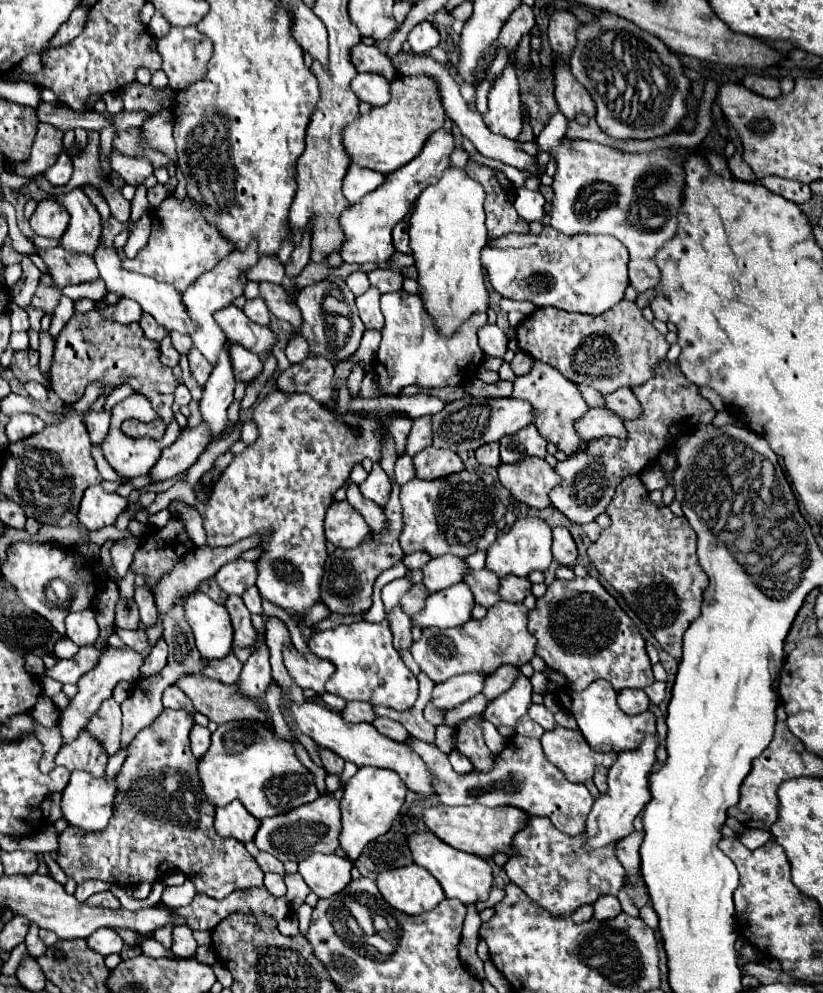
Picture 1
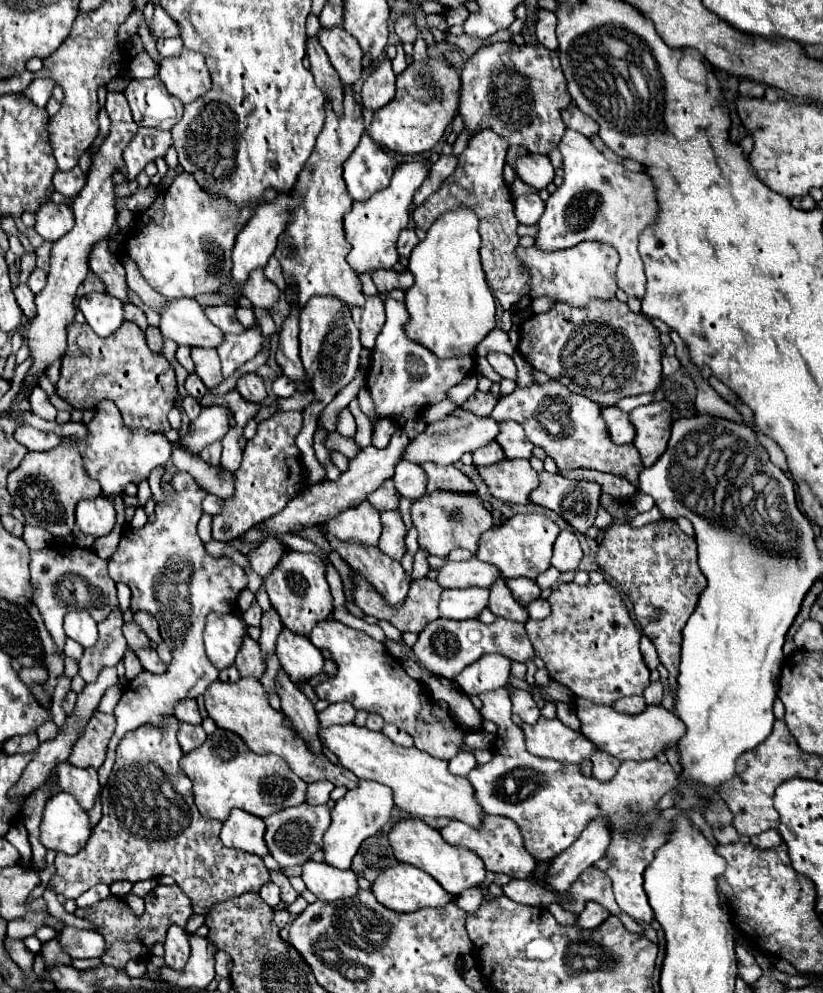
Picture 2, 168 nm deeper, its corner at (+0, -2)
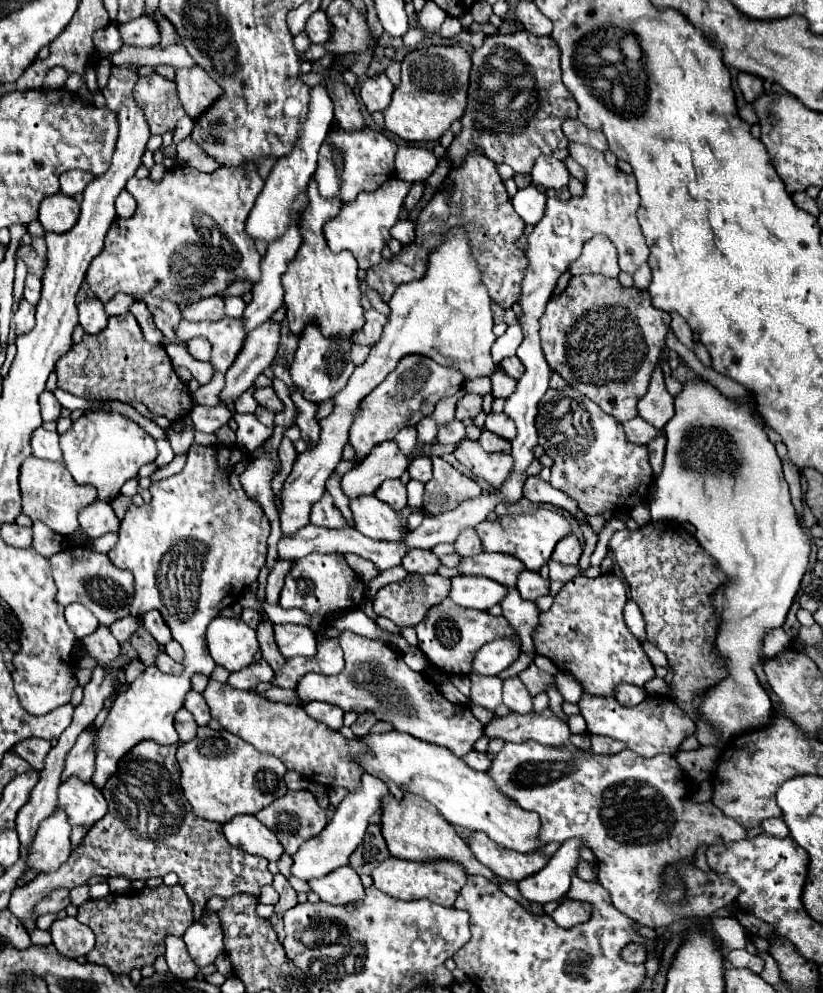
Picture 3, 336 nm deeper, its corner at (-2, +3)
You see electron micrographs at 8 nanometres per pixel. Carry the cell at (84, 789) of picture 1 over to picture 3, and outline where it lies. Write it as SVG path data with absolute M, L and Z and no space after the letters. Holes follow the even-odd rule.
M55 808L55 812L39 824L37 836L33 840L33 848L29 848L29 866L39 872L53 872L57 870L69 856L71 856L71 824L69 816L63 808Z

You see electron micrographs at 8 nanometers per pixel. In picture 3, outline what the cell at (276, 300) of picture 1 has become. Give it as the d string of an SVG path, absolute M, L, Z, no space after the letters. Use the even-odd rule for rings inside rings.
M255 164L239 168L237 172L231 172L229 168L217 168L213 174L197 170L167 172L161 182L149 178L139 180L135 176L129 178L125 190L137 200L137 210L131 218L115 220L109 228L103 252L95 256L89 266L89 288L103 302L109 302L117 292L123 292L129 296L153 294L181 306L185 300L197 302L219 294L235 280L251 280L257 284L261 280L261 256L245 234L245 222L263 184L265 182L259 178Z

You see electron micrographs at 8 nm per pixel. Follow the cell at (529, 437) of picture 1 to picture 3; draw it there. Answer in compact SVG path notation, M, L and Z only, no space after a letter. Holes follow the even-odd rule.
M491 412L487 416L487 420L485 420L485 428L489 432L493 432L493 434L505 438L505 440L509 440L509 442L513 442L515 436L517 436L517 428L515 428L513 420L509 420L509 416L505 416L505 414Z

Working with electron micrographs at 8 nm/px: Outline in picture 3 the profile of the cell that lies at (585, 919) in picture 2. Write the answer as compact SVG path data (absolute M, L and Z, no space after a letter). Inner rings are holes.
M565 898L559 908L551 914L551 918L561 926L561 928L573 928L577 924L583 924L591 918L593 906L587 902L577 902L577 900L569 900Z

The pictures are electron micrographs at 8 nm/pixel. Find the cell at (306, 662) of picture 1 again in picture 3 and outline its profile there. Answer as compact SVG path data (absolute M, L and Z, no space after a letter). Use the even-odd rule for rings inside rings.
M277 624L275 628L275 642L285 658L305 656L311 658L317 654L315 634L307 626L293 626L293 624Z

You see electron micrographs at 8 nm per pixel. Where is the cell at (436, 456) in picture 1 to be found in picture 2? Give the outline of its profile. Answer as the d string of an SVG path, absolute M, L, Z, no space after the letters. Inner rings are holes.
M425 463L421 465L429 477L427 493L433 491L453 491L453 493L475 493L475 485L467 475L463 475L457 467L453 465L437 465L437 463Z

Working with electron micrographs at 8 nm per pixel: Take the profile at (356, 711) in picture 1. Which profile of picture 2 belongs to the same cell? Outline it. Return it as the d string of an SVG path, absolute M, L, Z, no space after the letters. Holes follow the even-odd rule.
M333 703L327 709L319 713L319 727L331 727L331 725L347 725L355 717L355 709L349 703Z

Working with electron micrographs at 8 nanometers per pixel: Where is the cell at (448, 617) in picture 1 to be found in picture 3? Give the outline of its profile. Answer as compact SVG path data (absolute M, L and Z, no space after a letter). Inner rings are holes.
M455 576L451 578L449 598L463 608L489 610L505 598L505 592L505 586L483 576Z

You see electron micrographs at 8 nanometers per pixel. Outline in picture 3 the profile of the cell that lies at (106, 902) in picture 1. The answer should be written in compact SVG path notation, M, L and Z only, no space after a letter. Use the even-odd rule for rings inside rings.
M161 884L159 888L143 888L137 894L109 894L101 900L87 900L79 906L77 920L89 924L97 936L97 944L87 954L87 960L105 964L111 972L129 974L133 968L153 964L165 952L163 940L167 934L183 936L189 924L193 924L193 914L191 900L181 884Z

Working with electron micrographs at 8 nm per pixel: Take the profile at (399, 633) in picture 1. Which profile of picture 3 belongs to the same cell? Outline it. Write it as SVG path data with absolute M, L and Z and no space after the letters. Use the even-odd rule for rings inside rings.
M325 492L325 496L317 504L313 504L311 524L325 526L325 528L349 528L349 524L343 518L343 514L335 508L333 498L331 498L329 492Z

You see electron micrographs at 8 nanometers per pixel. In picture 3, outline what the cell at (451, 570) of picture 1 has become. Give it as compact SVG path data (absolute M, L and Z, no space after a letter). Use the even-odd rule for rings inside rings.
M481 552L475 558L465 556L457 564L459 574L485 576L485 578L491 578L491 580L507 586L507 588L515 586L517 574L523 568L525 566L515 556L501 556L501 554L487 554L487 552Z

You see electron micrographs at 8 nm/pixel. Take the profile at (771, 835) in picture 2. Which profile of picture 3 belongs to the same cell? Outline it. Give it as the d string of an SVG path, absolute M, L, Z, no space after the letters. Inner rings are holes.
M769 818L761 824L761 828L763 828L763 832L767 832L775 838L787 838L789 836L789 830L787 830L783 818Z

